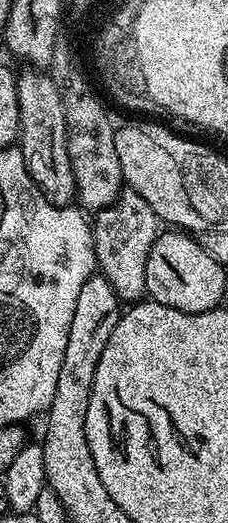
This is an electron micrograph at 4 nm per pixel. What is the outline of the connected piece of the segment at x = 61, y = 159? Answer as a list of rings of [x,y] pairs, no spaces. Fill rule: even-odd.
[[[22,70],[16,79],[16,102],[20,106],[17,147],[22,150],[32,182],[56,208],[73,205],[76,200],[72,162],[68,158],[67,126],[64,122],[64,102],[58,81],[42,70]]]

